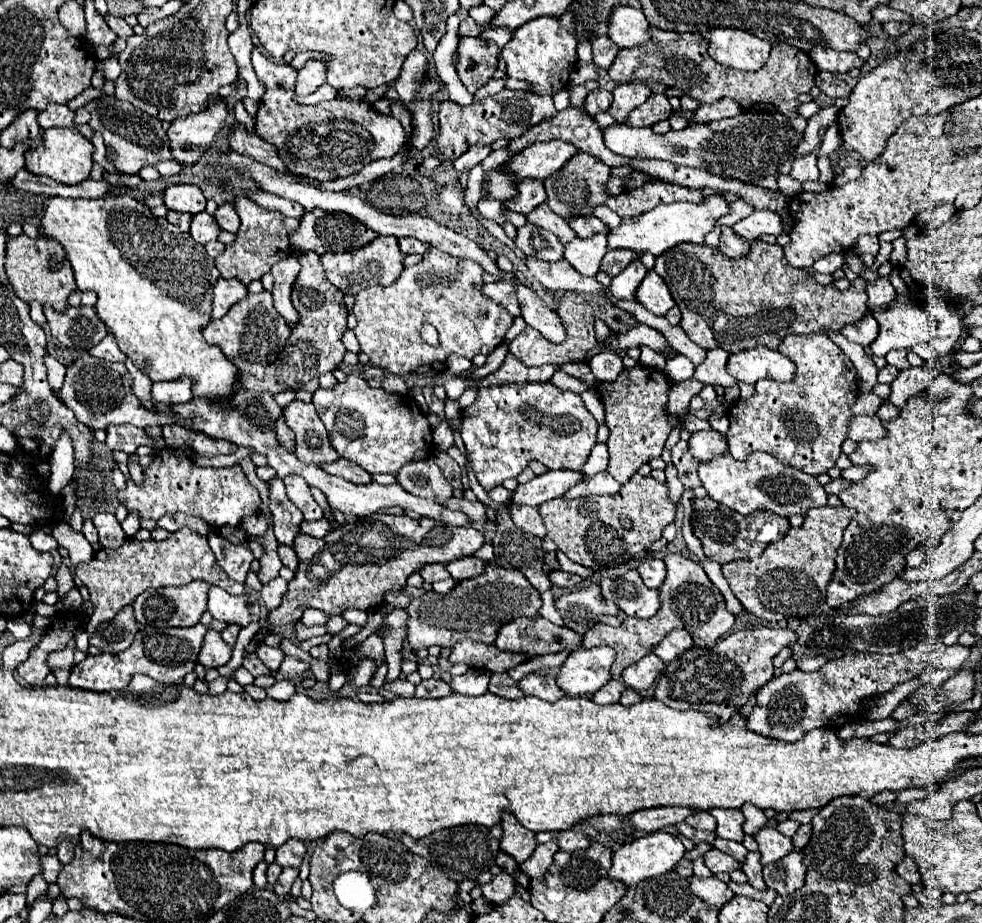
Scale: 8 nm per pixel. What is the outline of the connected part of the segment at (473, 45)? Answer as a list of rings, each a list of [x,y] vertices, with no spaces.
[[[462,38],[458,44],[458,66],[456,72],[462,84],[474,94],[478,88],[492,80],[496,72],[498,48],[492,40],[482,38]]]

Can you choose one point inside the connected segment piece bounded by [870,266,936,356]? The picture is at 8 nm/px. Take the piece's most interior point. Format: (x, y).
(905, 325)

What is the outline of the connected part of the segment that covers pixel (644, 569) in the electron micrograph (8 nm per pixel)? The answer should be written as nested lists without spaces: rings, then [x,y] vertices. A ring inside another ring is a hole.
[[[646,558],[646,560],[640,562],[640,566],[636,570],[638,570],[638,574],[642,576],[642,582],[648,588],[658,588],[666,578],[666,566],[664,566],[662,560]]]

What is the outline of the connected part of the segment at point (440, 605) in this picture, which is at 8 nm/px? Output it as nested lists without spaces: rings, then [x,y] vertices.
[[[488,564],[476,578],[458,582],[448,594],[426,592],[418,600],[412,600],[406,608],[406,638],[412,650],[430,648],[432,644],[452,648],[458,640],[470,638],[484,644],[494,644],[496,634],[504,622],[516,616],[538,616],[542,598],[534,592],[532,584],[518,570],[504,570],[496,564]]]

